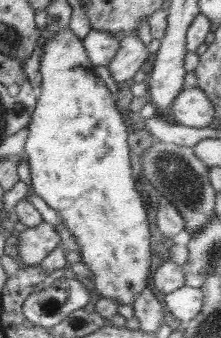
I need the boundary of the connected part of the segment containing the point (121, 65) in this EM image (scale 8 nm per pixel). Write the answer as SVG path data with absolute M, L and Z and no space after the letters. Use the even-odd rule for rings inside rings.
M139 36L126 37L120 44L121 48L115 53L115 58L109 62L107 69L116 83L122 88L127 88L127 81L143 69L143 64L151 54Z

